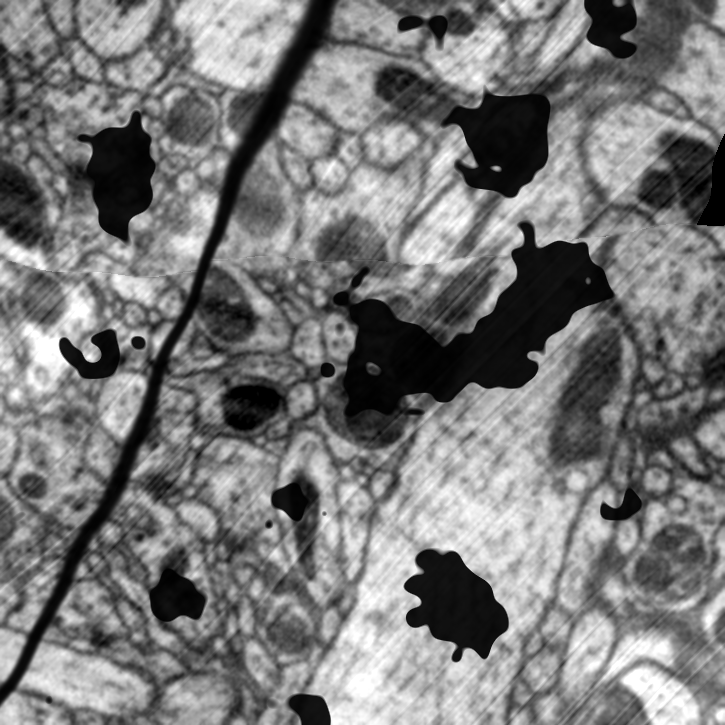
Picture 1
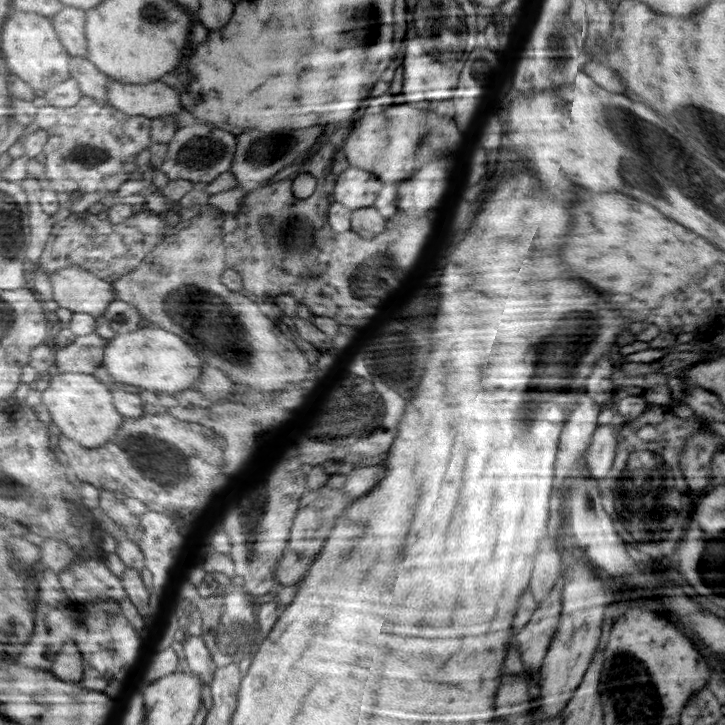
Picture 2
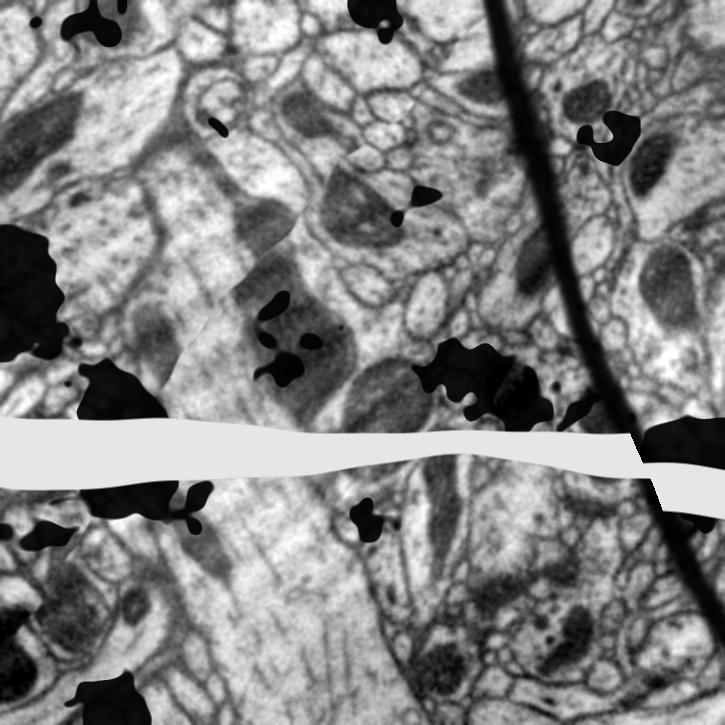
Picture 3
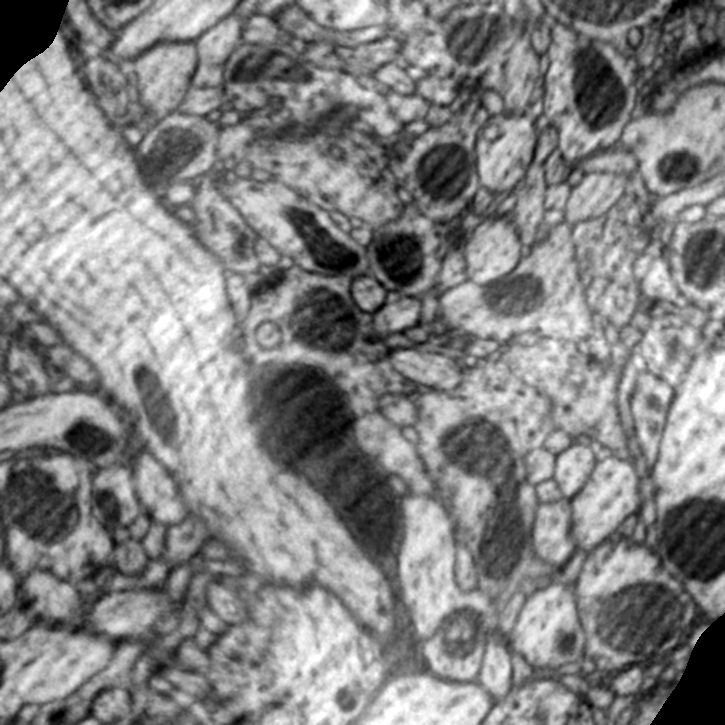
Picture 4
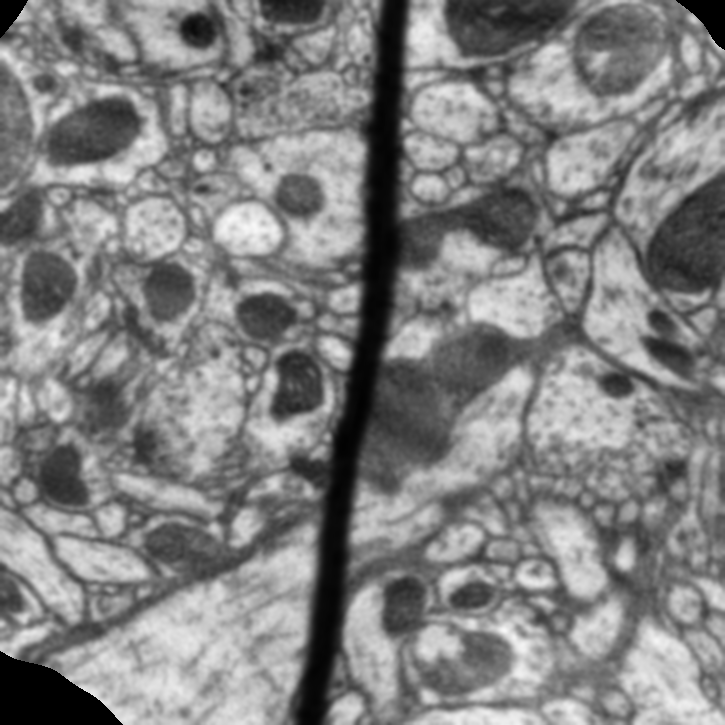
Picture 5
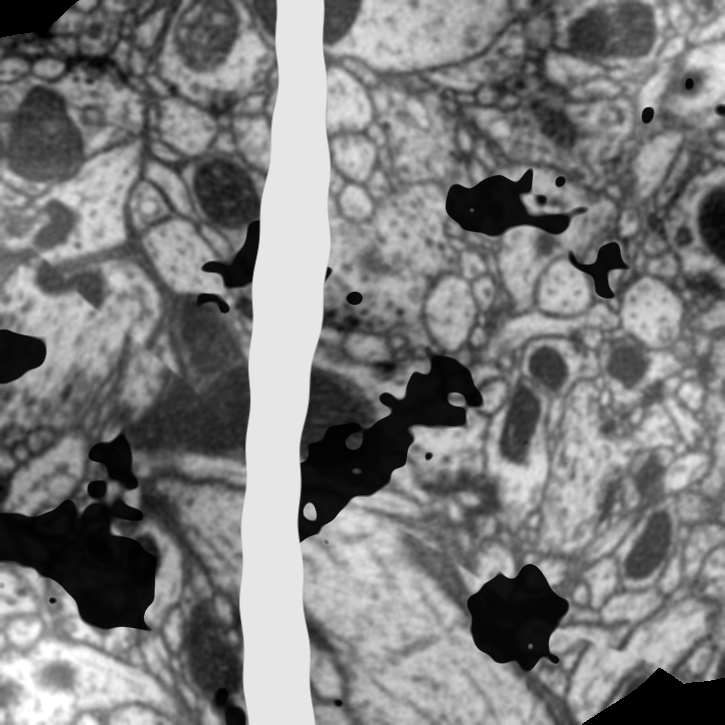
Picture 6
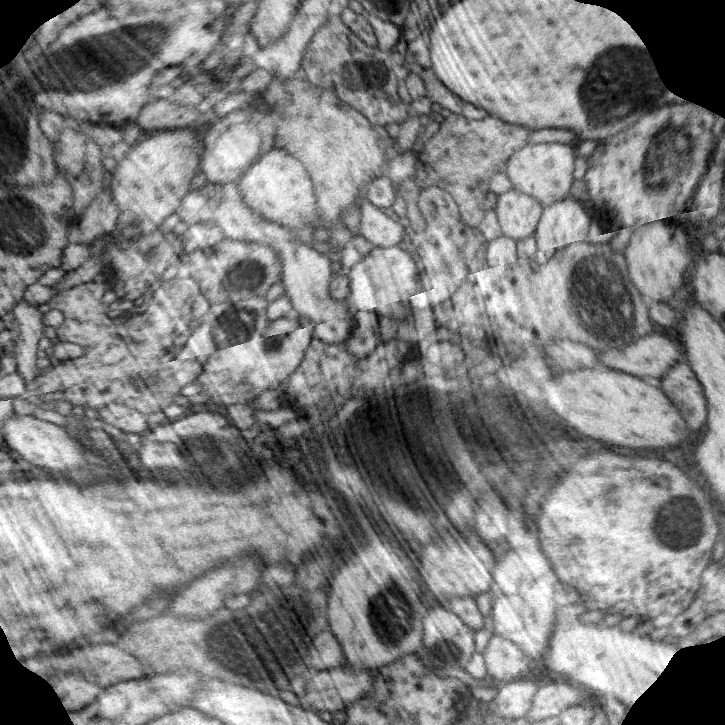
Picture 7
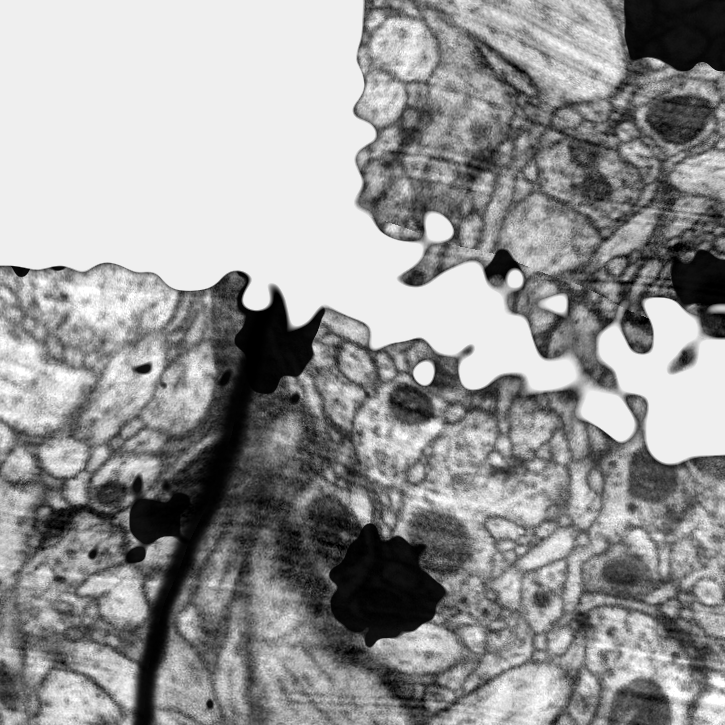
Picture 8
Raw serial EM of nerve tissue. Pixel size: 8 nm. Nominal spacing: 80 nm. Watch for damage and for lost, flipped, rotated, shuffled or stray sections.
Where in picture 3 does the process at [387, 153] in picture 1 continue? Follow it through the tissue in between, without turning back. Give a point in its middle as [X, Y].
[327, 87]

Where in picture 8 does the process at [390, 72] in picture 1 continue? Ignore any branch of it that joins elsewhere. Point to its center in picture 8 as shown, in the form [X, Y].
[403, 46]

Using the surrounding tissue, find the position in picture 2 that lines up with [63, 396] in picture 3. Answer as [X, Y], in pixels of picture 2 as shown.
[651, 388]

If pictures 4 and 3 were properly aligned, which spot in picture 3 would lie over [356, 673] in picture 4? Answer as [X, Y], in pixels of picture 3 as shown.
[117, 199]

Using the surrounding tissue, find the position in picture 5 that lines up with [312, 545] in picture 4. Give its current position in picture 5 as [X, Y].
[499, 420]

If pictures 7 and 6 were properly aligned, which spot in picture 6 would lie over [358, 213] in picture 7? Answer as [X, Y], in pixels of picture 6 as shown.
[497, 263]

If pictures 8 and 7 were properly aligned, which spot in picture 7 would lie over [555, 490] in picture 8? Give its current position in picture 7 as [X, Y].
[72, 301]

